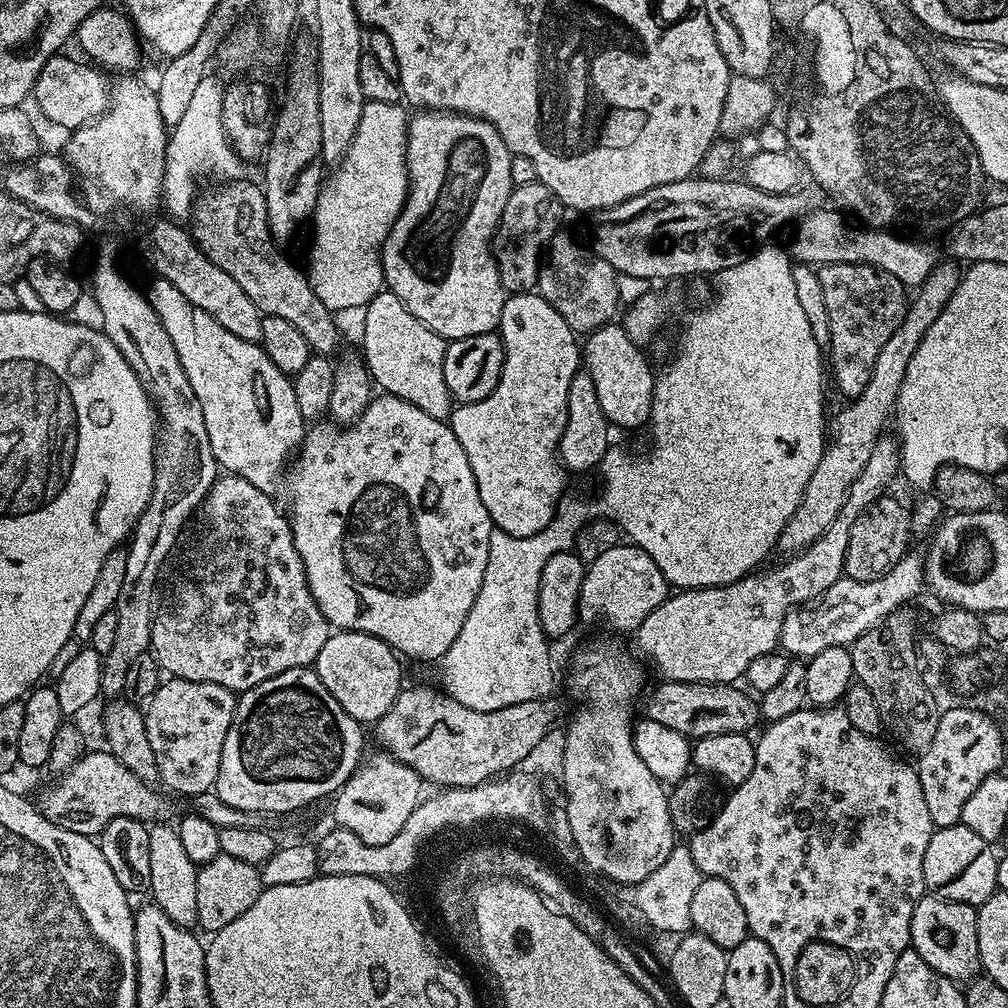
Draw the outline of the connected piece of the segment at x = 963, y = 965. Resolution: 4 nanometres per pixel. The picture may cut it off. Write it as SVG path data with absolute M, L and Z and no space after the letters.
M931 894L921 896L910 918L911 951L917 952L926 966L948 980L967 982L973 979L981 971L976 914L977 909L971 904L950 902Z

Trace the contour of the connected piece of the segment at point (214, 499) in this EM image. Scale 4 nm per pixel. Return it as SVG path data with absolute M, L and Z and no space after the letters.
M231 474L217 475L216 481L210 486L206 498L196 507L191 520L184 525L176 540L174 555L167 561L162 572L162 587L158 592L158 603L152 614L152 646L150 652L155 656L159 667L169 677L190 682L210 682L223 688L229 688L237 694L250 690L266 678L274 678L274 674L282 674L286 670L306 668L315 665L318 652L325 645L330 635L328 620L318 610L318 602L314 602L314 594L310 594L310 586L306 582L306 574L302 566L302 558L294 546L292 526L287 515L276 509L273 497L267 492L258 490L246 478Z

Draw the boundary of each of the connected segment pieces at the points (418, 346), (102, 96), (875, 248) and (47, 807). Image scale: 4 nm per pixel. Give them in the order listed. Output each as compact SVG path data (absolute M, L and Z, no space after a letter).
M390 291L380 292L367 308L364 316L364 349L362 355L375 387L387 395L397 396L418 410L426 410L430 418L447 421L452 415L454 401L442 374L446 342L430 330Z
M64 55L51 56L44 63L36 78L36 84L32 87L32 96L40 107L41 114L50 123L57 124L60 128L68 128L67 130L75 130L84 124L91 124L107 110L110 80L103 76L105 73L99 67L83 59L71 60Z
M809 211L795 225L796 237L792 240L792 248L790 247L791 259L809 266L869 264L871 268L887 272L908 290L919 288L920 283L941 263L939 250L928 240L911 240L908 236L899 236L896 230L889 230L887 227L859 227L847 224L834 212Z
M107 750L85 751L84 757L57 780L60 781L53 788L46 789L44 797L38 800L38 808L44 813L47 820L54 822L54 826L62 826L62 830L70 830L74 834L96 838L109 822L119 816L145 822L160 822L167 817L164 815L168 812L167 798L169 799L169 797L163 791L160 791L161 793L155 792L157 790L155 787L143 784L138 777L130 774L130 770L126 770L126 766L122 762L118 762L118 758L114 758Z

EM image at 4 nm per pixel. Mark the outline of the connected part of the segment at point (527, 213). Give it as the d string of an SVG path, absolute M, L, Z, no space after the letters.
M539 182L513 187L502 212L496 235L492 237L492 255L496 257L496 269L509 293L527 292L537 287L542 267L542 257L550 241L561 231L558 197L545 184Z

